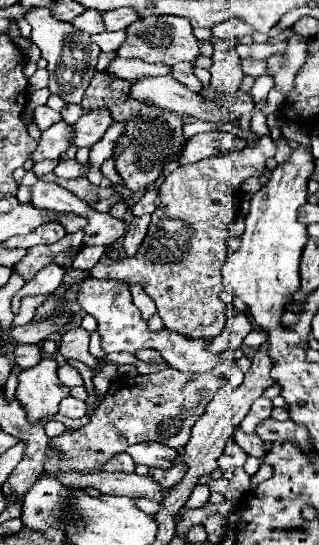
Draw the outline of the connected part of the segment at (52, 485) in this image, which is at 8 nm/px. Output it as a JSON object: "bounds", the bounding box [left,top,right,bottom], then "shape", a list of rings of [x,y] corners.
{"bounds":[21,477,67,529],"shape":[[[41,477],[41,481],[37,481],[23,497],[23,515],[21,521],[23,525],[31,527],[31,529],[65,529],[65,525],[57,525],[57,517],[49,517],[51,511],[55,509],[55,505],[59,505],[59,493],[61,489],[67,489],[65,485],[61,485],[59,481],[55,481],[53,477]]]}

